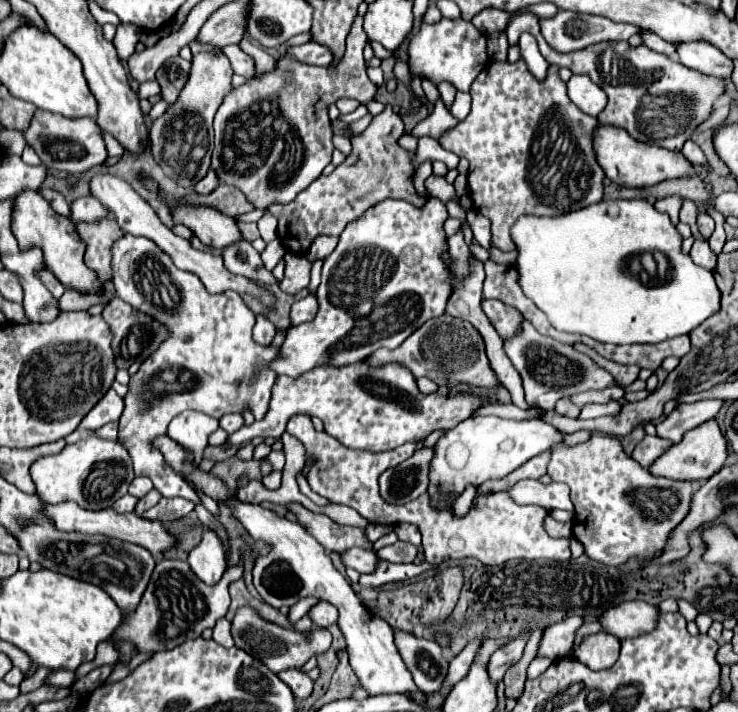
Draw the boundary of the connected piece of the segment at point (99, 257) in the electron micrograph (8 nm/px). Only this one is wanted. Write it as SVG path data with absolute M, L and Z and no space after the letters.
M104 217L96 223L74 223L80 239L86 243L84 263L96 273L98 283L104 287L112 281L112 243L124 235L116 229L114 217Z

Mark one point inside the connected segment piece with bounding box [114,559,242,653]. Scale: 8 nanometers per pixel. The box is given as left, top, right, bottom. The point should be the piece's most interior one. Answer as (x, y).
(176, 607)

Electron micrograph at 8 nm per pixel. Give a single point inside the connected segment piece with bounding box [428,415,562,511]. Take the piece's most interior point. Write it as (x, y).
(481, 448)

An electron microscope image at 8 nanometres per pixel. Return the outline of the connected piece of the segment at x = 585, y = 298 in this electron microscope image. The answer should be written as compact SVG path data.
M616 199L616 201L600 201L596 205L584 207L580 211L574 213L566 213L560 217L532 217L532 215L524 215L520 217L514 227L512 227L512 239L516 243L518 249L518 259L516 259L516 269L520 273L520 287L524 291L524 295L528 299L532 299L536 303L536 307L540 311L546 313L548 321L558 329L558 331L566 331L566 333L580 333L580 335L588 335L596 341L602 343L614 343L614 345L632 345L632 343L662 343L666 339L678 337L678 335L688 335L690 331L694 331L700 323L704 323L704 319L708 319L712 313L720 311L720 289L716 287L714 275L712 271L692 263L690 253L682 251L682 235L678 233L676 225L670 221L668 213L660 213L656 211L650 203L646 203L644 199Z

